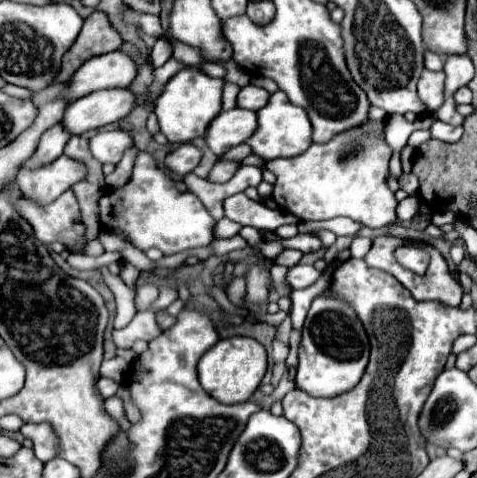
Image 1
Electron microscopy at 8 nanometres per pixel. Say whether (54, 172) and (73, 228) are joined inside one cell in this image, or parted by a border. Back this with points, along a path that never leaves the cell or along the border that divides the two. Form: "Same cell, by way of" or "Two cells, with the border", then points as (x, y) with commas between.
Two cells, with the border (19, 193), (36, 202), (49, 204), (71, 188)

